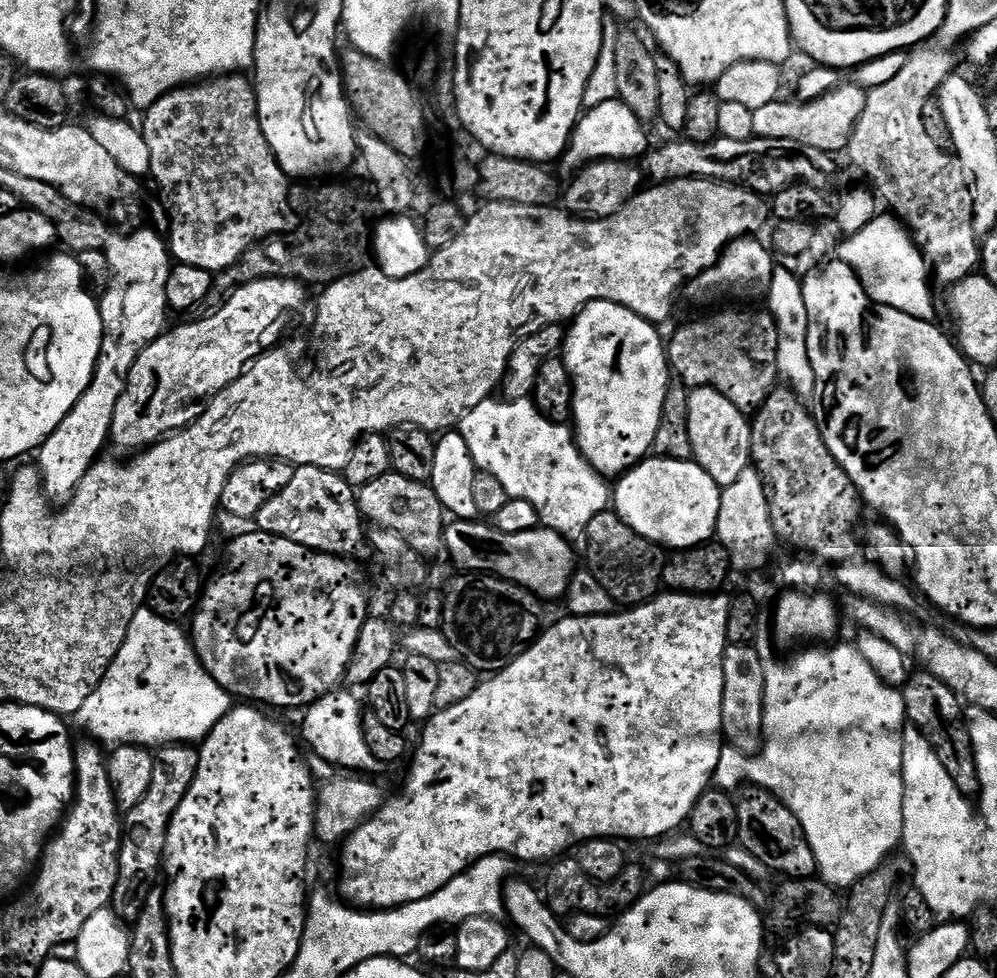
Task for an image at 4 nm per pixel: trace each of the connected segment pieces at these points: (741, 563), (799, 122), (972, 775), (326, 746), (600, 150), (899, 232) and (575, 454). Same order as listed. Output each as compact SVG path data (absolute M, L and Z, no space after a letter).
M749 466L721 494L715 539L728 551L731 567L740 572L756 572L772 556L772 547L777 547L776 531L770 518L768 491L755 467Z
M848 82L817 100L793 102L791 99L788 101L784 100L785 98L778 98L766 106L752 109L754 130L760 137L798 141L823 152L843 153L852 140L858 118L862 118L867 97L868 92L865 89Z
M923 670L913 671L902 691L907 723L917 728L926 738L926 742L930 742L930 746L935 748L938 762L946 766L946 774L952 776L952 781L956 783L963 796L975 797L980 791L980 775L968 729L966 708L960 697L956 696L954 690L950 690L950 686L943 684L937 676L932 676Z
M344 688L335 689L329 692L323 698L318 699L315 703L309 705L305 711L305 718L302 724L302 734L313 752L324 761L340 766L342 770L348 772L359 772L362 774L372 774L372 771L381 769L380 761L376 760L370 753L370 748L366 745L364 734L364 706L363 703Z
M604 98L595 104L598 105L592 110L587 109L577 120L572 139L564 150L562 164L576 170L597 160L632 162L635 161L635 156L643 157L649 151L650 143L648 144L648 132L644 129L647 128L645 121L639 120L625 103L619 98Z
M877 215L858 234L841 239L839 259L855 270L875 303L902 310L919 320L932 320L932 300L928 297L929 265L909 233L891 215L888 216Z
M489 398L478 402L474 410L470 410L460 419L458 431L466 440L475 467L481 472L494 474L494 478L502 482L502 487L511 499L530 502L537 511L539 523L554 530L558 535L565 538L583 537L585 530L590 526L590 518L609 507L609 481L588 465L586 458L580 453L579 446L576 445L573 429L568 424L550 422L550 418L546 418L537 410L531 399Z

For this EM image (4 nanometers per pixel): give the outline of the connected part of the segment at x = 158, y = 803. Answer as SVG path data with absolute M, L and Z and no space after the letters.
M165 744L155 753L155 758L154 775L150 781L150 790L146 790L146 798L142 798L142 802L130 809L122 820L120 873L111 907L125 922L138 919L144 900L154 887L152 879L159 872L161 875L170 822L194 782L200 749L191 744Z

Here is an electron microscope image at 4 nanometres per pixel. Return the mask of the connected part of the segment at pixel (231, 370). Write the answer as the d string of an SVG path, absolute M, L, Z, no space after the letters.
M259 280L253 284L247 284L241 288L237 288L231 296L227 297L223 301L224 304L217 312L212 312L209 316L201 318L197 324L180 324L176 329L165 331L163 336L159 336L158 339L152 344L147 344L142 350L142 354L138 354L138 358L134 362L134 366L130 370L128 375L128 381L126 382L126 390L122 394L122 398L118 398L118 406L114 410L114 422L112 423L112 435L110 437L111 443L117 444L120 448L136 448L132 450L143 450L145 448L151 448L153 444L157 444L160 440L165 439L169 434L179 432L180 429L188 427L198 415L198 408L194 405L201 400L201 402L207 401L209 398L217 396L226 386L230 386L236 379L239 378L243 372L251 365L252 361L264 355L265 351L270 348L276 347L281 343L282 335L280 332L284 332L288 328L288 323L296 316L296 304L300 304L304 300L305 289L296 282L269 282L267 280Z

